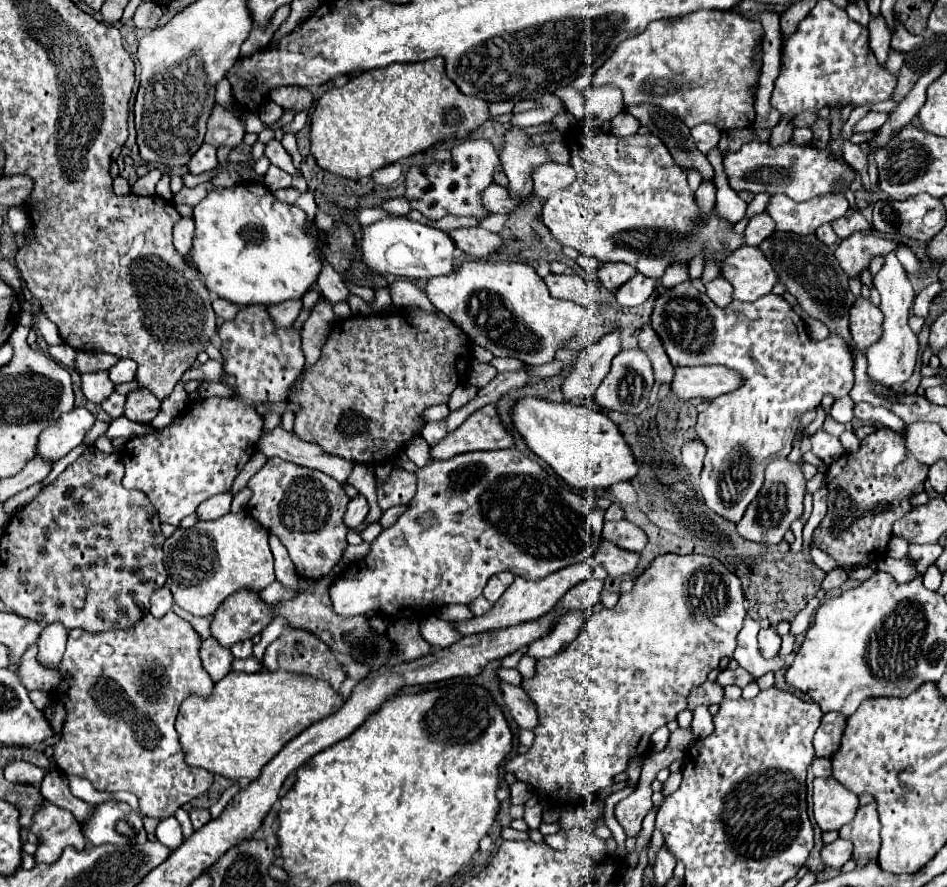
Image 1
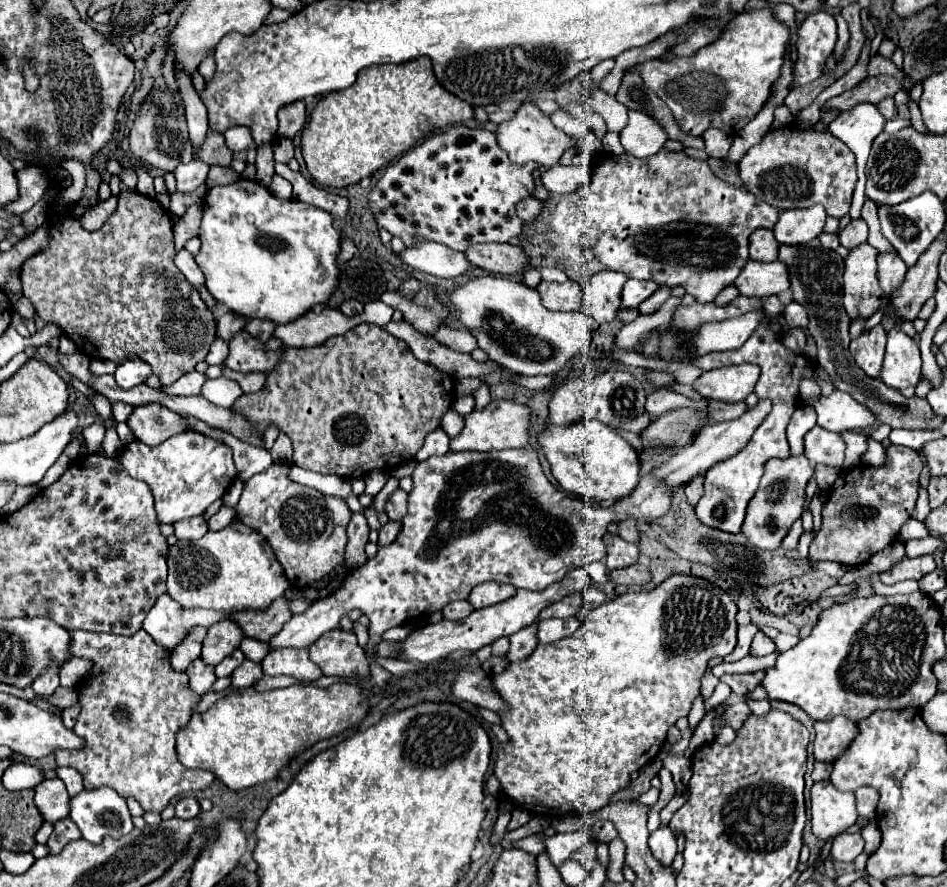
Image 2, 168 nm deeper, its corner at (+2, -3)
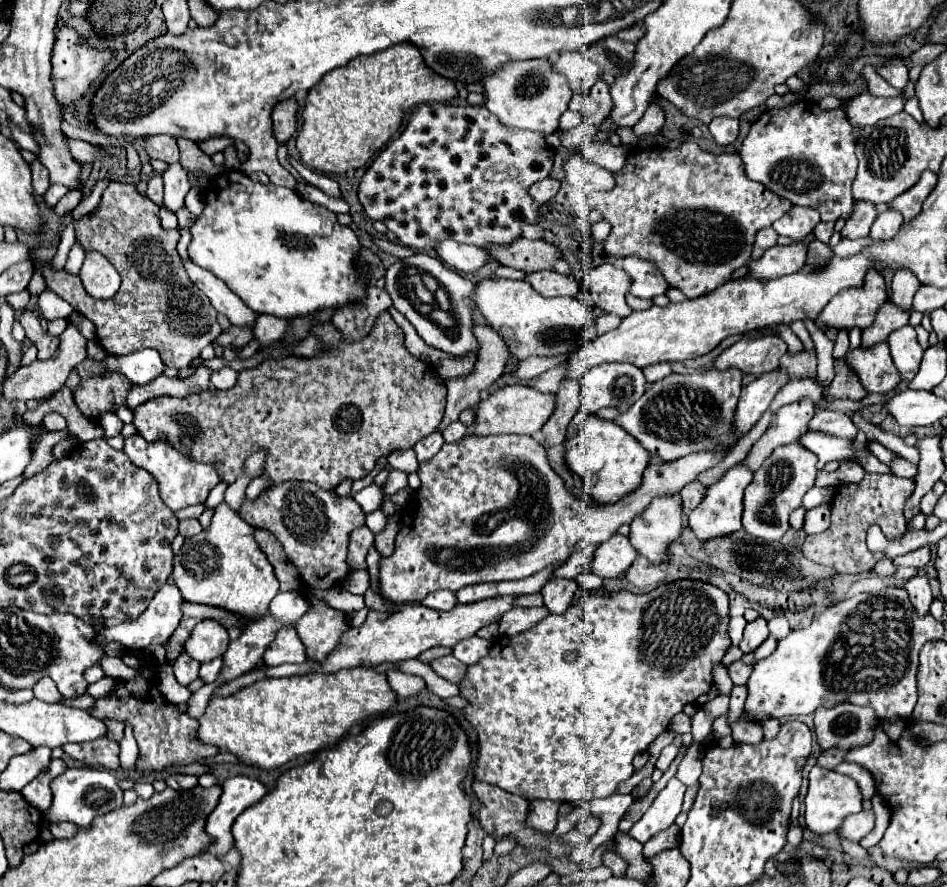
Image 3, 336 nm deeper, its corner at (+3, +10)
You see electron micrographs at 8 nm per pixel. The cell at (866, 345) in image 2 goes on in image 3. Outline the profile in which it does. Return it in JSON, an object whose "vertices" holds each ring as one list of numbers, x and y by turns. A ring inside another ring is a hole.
{"vertices":[[878,343,872,347,856,347,848,351,844,359,854,367,860,383,870,393,888,393,902,381,892,365,886,343]]}

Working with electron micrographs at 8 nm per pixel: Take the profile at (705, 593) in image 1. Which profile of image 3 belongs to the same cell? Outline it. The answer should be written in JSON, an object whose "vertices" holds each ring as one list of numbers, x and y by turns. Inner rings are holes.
{"vertices":[[678,579,672,583,662,583,652,589,648,595,632,595,630,591,618,591,610,595,584,594,578,603,574,603,564,615,548,615,530,631,510,637,498,637,490,653,480,659,476,665,468,667,464,681,460,683,460,695,470,701,470,707,464,709,466,719,478,731,478,769,474,775,478,781,498,785,514,795,520,795,528,801,532,799,552,799,552,801,586,803,596,797,608,797,616,787,632,777,634,767,632,759,636,753,646,751,652,741,662,735,670,719,682,711,686,703,694,703,702,693,708,693,712,687,712,665,718,663,726,649,732,645,728,637,728,593,718,589,712,583]]}

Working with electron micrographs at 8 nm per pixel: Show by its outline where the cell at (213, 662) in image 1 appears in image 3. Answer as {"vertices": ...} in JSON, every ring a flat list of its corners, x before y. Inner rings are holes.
{"vertices":[[186,651,180,653,180,657,174,661,174,677,178,679,180,685,190,685,194,679,198,679,200,663,194,661]]}

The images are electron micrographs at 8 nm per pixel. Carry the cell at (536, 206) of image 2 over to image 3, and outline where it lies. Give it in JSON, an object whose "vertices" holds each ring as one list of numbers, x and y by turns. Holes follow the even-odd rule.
{"vertices":[[550,177,542,179,542,181,536,181,532,187,530,187,530,197,538,203,546,203,550,201,560,189,560,181,554,181]]}

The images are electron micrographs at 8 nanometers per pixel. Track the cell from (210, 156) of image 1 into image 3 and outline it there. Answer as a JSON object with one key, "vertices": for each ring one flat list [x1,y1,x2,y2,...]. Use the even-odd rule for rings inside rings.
{"vertices":[[172,163,164,173,164,205,170,211,178,211,184,205,184,197,190,191,188,171,180,163]]}

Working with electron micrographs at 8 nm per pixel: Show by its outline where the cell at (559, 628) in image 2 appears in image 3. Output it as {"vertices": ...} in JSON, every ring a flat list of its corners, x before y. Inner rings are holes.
{"vertices":[[574,579,572,581,548,581,540,593,544,595,546,609,556,615,556,613,568,611,576,589,578,589,578,583]]}

